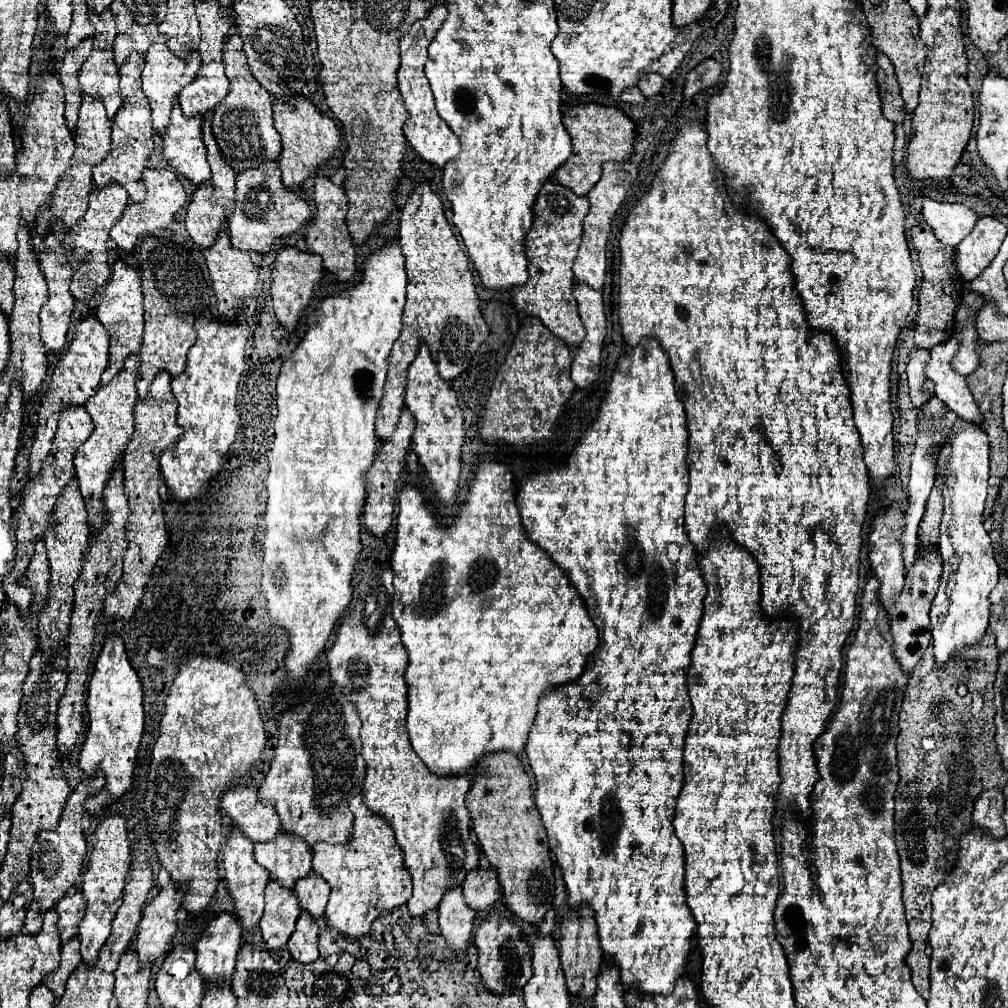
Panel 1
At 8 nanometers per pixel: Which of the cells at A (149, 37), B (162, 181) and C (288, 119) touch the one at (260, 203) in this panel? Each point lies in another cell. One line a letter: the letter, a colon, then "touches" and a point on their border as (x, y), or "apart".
A: apart
B: apart
C: touches (282, 180)

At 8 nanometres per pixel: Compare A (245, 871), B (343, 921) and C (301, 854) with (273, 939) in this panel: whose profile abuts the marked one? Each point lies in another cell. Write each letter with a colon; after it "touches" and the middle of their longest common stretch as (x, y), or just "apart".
A: touches (263, 905)
B: apart
C: touches (281, 885)

